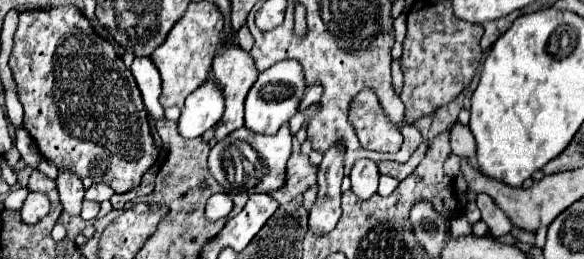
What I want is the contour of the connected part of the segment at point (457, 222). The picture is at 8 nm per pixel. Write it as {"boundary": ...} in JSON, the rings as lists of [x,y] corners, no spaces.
{"boundary":[[[462,215],[452,220],[450,229],[455,237],[468,236],[468,232],[472,232],[472,224]]]}

